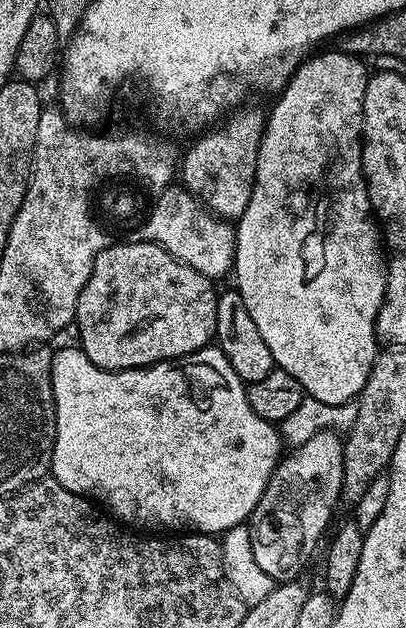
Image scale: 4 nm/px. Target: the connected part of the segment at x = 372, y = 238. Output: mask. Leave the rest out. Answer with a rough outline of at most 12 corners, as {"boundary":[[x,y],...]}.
{"boundary":[[365,60],[267,112],[235,290],[325,408],[378,354]]}

